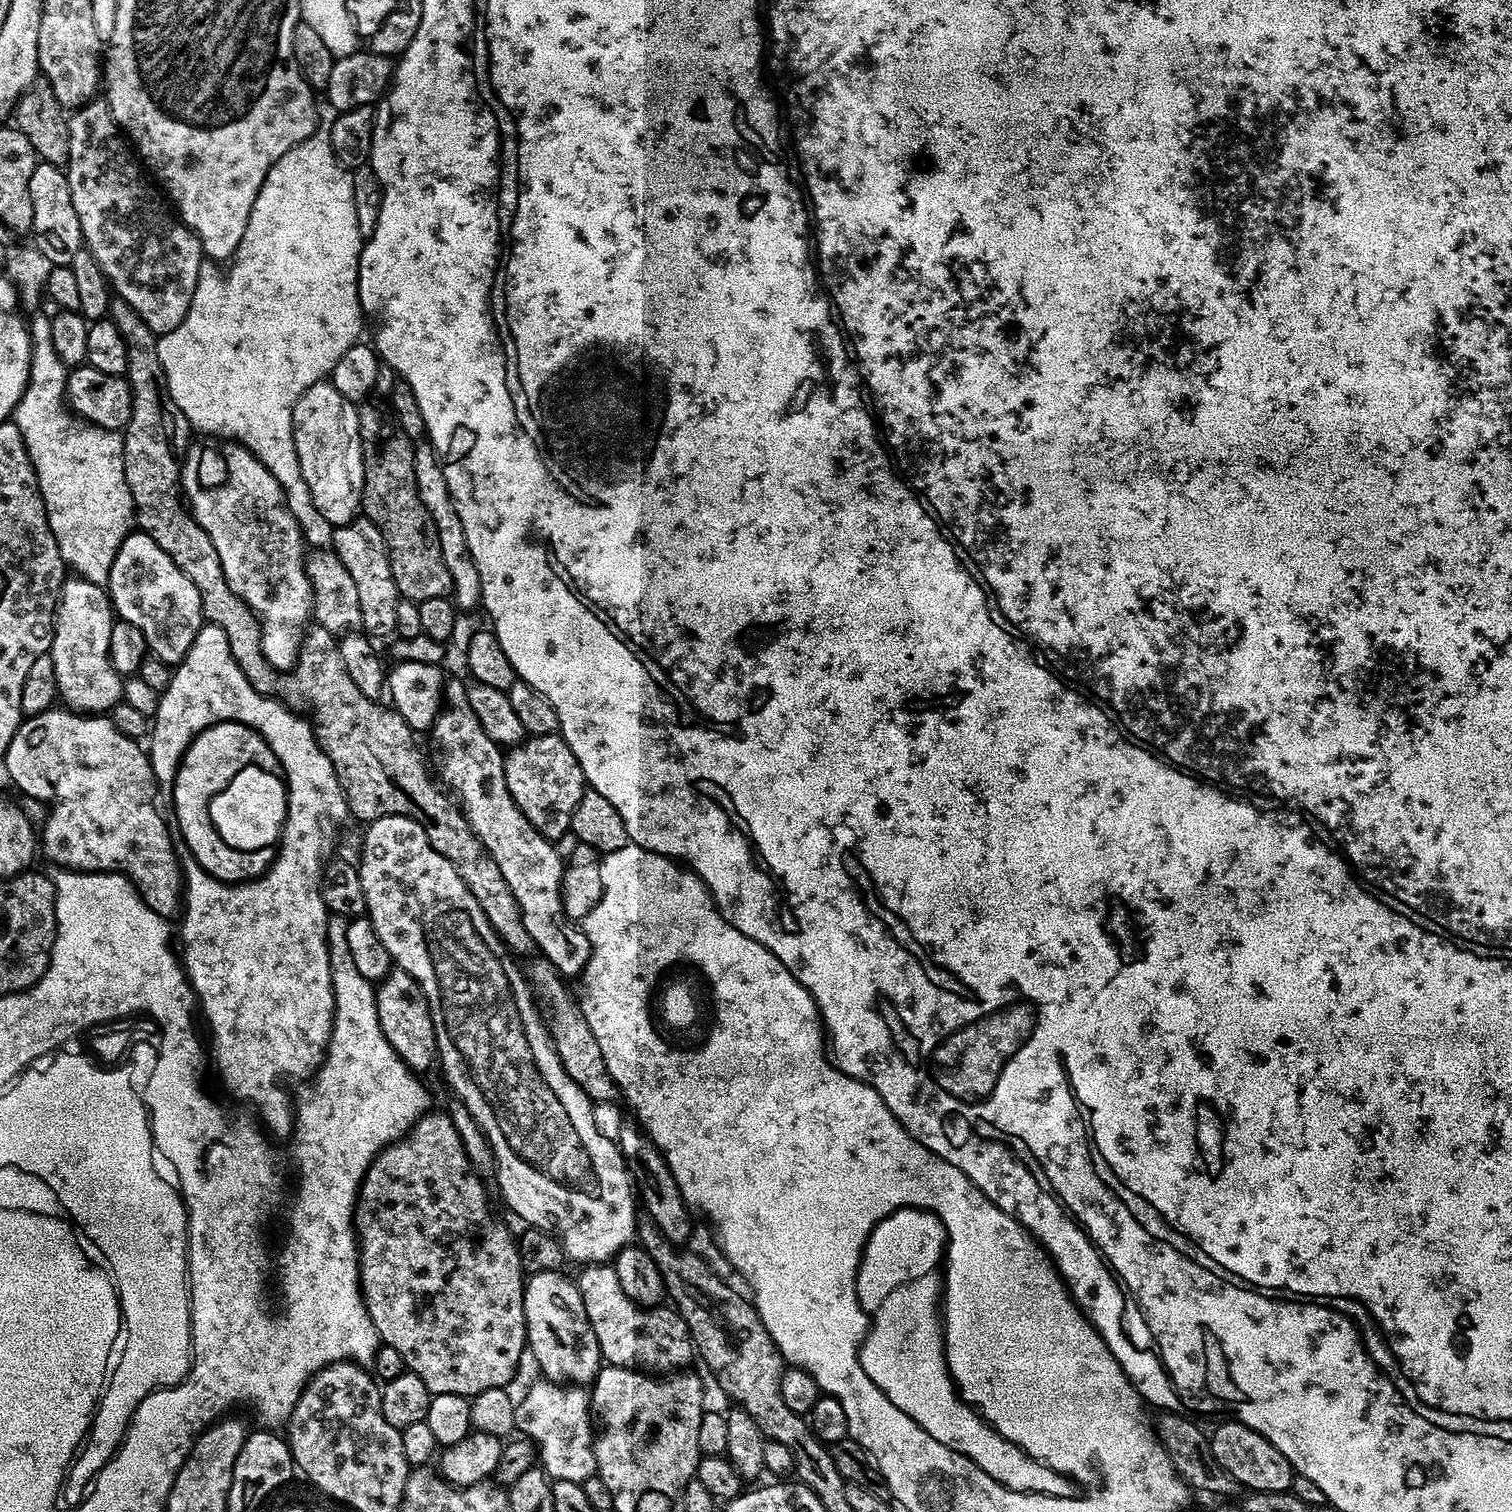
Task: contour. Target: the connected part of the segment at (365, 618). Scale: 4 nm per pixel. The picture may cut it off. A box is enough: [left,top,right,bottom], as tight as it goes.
[333,518,402,637]

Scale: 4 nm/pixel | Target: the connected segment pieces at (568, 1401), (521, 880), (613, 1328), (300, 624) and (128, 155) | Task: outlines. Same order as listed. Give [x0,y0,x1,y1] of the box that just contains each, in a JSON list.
[[516,1378,596,1484],[430,678,590,977],[574,1263,694,1374],[180,439,312,670],[66,98,206,334]]

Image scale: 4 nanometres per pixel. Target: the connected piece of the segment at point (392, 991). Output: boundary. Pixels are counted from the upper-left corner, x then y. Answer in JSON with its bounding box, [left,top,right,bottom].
[376,967,438,1074]

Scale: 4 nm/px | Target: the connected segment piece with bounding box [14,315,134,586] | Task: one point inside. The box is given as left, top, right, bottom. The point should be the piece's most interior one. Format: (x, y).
(80, 467)

